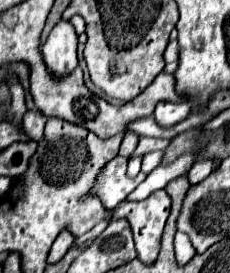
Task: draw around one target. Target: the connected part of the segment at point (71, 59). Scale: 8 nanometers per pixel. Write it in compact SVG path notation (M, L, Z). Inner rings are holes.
M59 19L59 23L51 29L45 45L41 47L45 65L57 73L69 73L77 67L77 33L73 25L65 19Z

